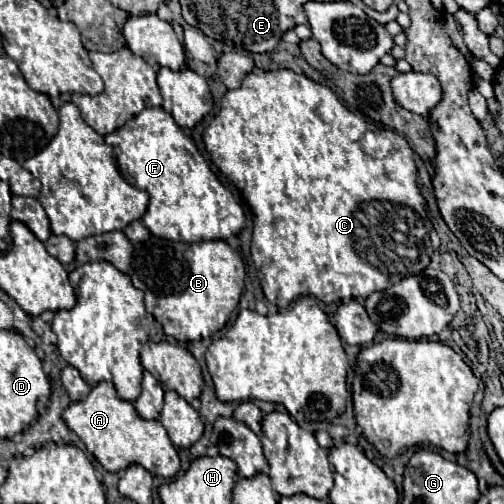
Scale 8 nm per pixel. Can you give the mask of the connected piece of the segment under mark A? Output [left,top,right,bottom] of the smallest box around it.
[62,382,180,478]

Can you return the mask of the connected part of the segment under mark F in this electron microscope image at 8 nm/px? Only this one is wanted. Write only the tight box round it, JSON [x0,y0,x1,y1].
[104,108,246,242]

